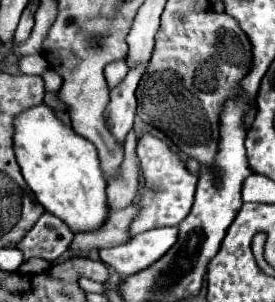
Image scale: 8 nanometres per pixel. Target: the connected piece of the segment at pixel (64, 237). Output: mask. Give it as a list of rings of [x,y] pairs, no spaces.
[[[43,213],[39,221],[25,233],[25,237],[17,243],[17,249],[23,253],[25,261],[33,257],[41,257],[49,263],[59,259],[73,239],[73,231],[59,217],[51,213]]]

